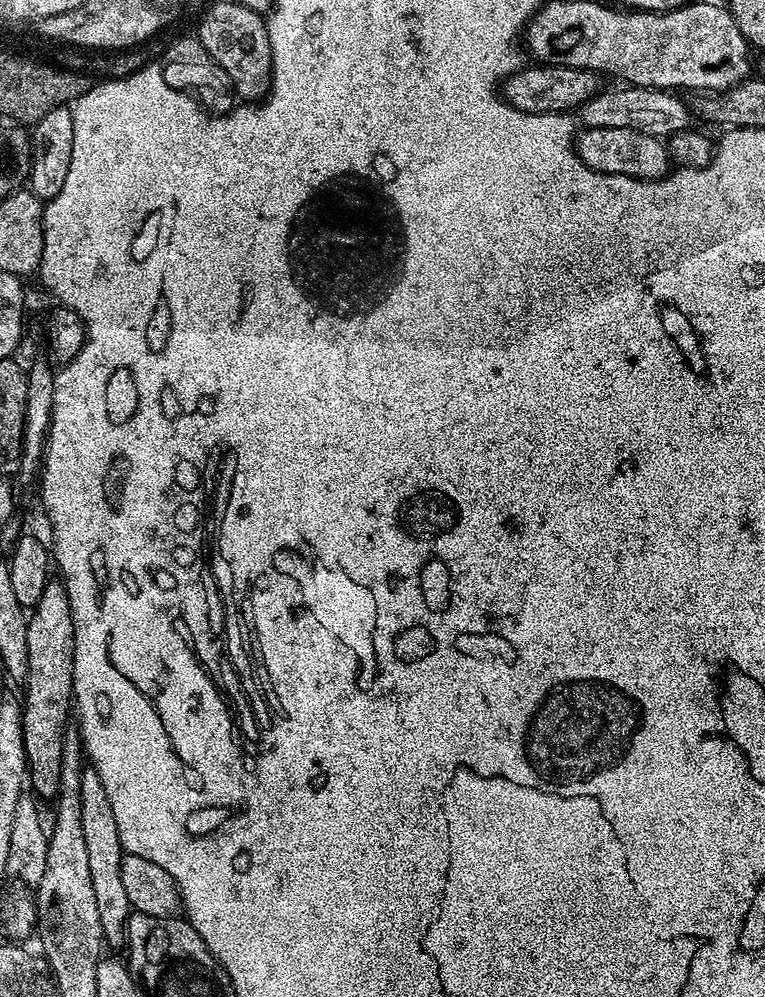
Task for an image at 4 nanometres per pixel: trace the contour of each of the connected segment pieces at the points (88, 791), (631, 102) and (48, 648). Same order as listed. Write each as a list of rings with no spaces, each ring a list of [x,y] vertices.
[[[88,766],[81,774],[81,818],[83,839],[86,842],[87,861],[90,864],[91,885],[94,886],[95,905],[98,906],[98,920],[102,924],[104,940],[110,945],[123,945],[130,909],[126,898],[126,889],[122,883],[122,862],[126,855],[122,838],[118,834],[118,822],[110,806],[110,794],[102,786],[95,768]]]
[[[620,86],[617,92],[601,90],[587,100],[578,110],[578,120],[584,128],[617,128],[618,130],[638,130],[667,138],[676,132],[689,131],[690,108],[679,100],[677,93],[663,88],[633,88]]]
[[[49,582],[42,598],[27,617],[26,647],[29,672],[22,680],[22,715],[24,718],[24,753],[28,759],[30,788],[40,796],[55,797],[59,790],[64,730],[69,726],[68,711],[74,708],[74,614],[63,583]]]

